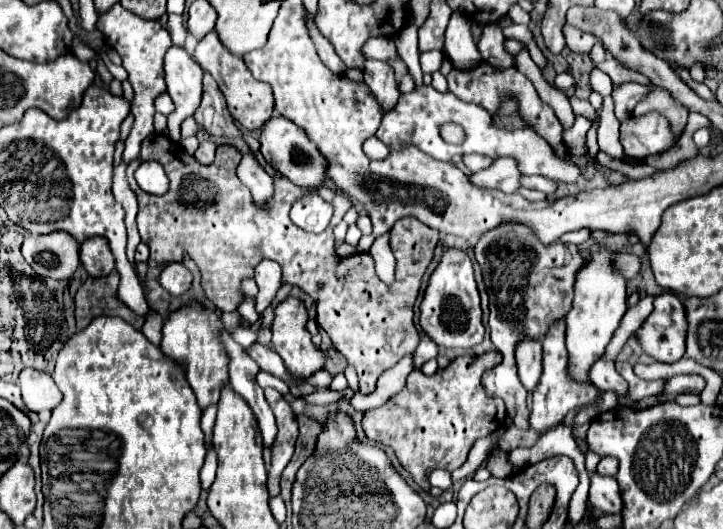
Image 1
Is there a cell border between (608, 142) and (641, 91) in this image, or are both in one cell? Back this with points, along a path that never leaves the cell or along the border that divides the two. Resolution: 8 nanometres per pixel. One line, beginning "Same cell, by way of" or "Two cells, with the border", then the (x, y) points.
Two cells, with the border (612, 95), (615, 104), (616, 118), (618, 118), (618, 120), (621, 121)

